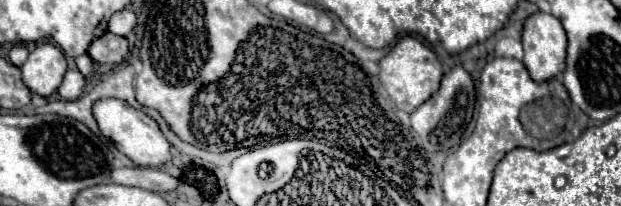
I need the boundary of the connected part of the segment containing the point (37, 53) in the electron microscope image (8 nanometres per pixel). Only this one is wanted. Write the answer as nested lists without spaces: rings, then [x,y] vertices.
[[[42,42],[30,52],[22,66],[22,80],[34,94],[50,96],[58,90],[66,68],[68,62],[64,52],[50,42]]]

